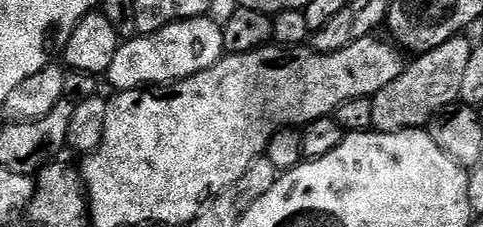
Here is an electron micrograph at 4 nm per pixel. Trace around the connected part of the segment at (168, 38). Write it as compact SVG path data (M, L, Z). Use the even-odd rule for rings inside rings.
M212 16L191 18L170 24L153 34L133 36L118 48L106 75L113 91L139 90L157 84L181 82L184 78L208 70L225 57L224 31Z

